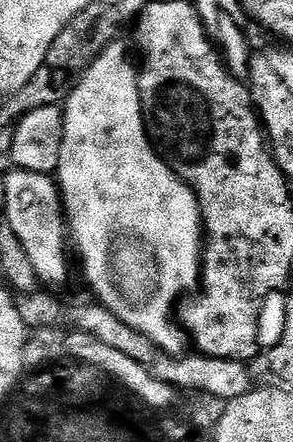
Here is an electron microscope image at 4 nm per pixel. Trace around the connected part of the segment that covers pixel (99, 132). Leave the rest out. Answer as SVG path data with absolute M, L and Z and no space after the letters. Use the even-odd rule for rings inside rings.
M115 40L96 56L94 62L91 62L90 66L83 72L82 77L74 83L70 97L64 103L64 136L62 137L60 164L56 171L56 181L62 195L62 209L68 234L72 239L73 249L74 246L78 249L78 258L82 261L82 274L86 277L91 292L94 293L91 295L104 308L108 308L108 312L112 312L112 316L118 316L120 320L124 320L124 324L128 324L128 328L143 334L149 342L159 346L166 354L178 356L187 349L185 346L186 342L188 346L188 335L185 329L175 319L174 323L170 317L173 314L175 317L176 307L179 305L180 299L197 291L200 286L200 275L204 270L202 210L198 206L198 197L194 195L190 185L172 169L170 163L159 153L146 129L146 115L142 113L142 97L138 87L138 71L139 67L136 65L135 59L134 62L130 59L125 44L122 43L122 40Z

